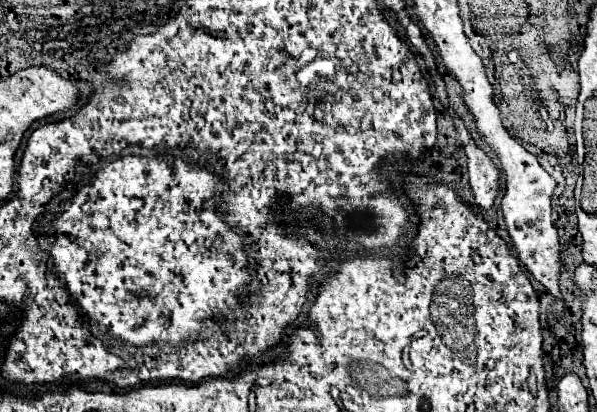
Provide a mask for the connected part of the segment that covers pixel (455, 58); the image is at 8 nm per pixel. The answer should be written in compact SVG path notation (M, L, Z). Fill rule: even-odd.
M449 31L449 39L441 39L441 35L437 35L437 39L433 39L433 41L437 45L437 51L439 51L447 71L451 75L455 75L457 81L461 83L465 103L469 105L469 109L477 121L479 133L485 137L485 141L491 145L491 149L497 151L497 155L499 155L499 163L501 163L501 169L505 173L505 183L507 183L507 191L505 191L505 197L501 201L501 209L503 209L507 231L511 235L517 257L529 269L529 273L541 285L545 285L545 289L551 295L555 295L557 299L563 299L561 289L559 289L561 241L559 241L559 233L557 233L557 227L553 223L553 217L551 217L551 193L555 189L555 181L539 165L535 155L525 151L523 145L519 145L505 131L505 127L501 123L499 109L493 103L493 87L487 81L483 63L477 57L477 53L471 49L469 39L465 35L453 35L453 31Z

